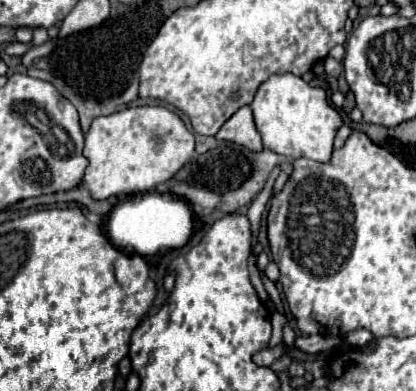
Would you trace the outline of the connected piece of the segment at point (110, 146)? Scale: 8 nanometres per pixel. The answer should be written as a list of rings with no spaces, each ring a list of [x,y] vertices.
[[[161,105],[127,107],[93,119],[85,135],[83,155],[89,159],[89,165],[83,175],[83,185],[91,191],[93,199],[147,191],[169,181],[193,153],[195,137],[175,111]]]

